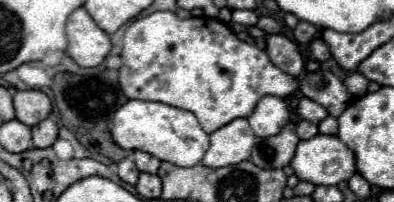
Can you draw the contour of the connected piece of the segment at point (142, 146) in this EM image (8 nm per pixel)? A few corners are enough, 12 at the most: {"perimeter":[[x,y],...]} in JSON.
{"perimeter":[[128,101],[112,119],[122,149],[194,167],[208,135],[184,109]]}

